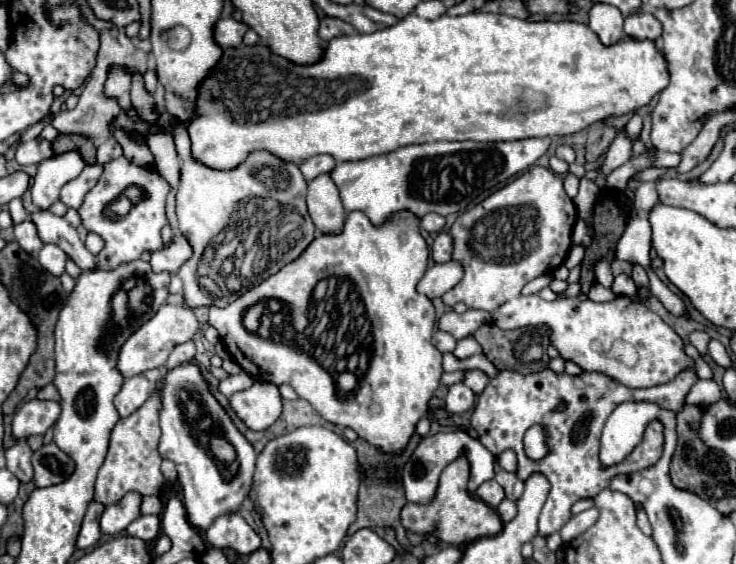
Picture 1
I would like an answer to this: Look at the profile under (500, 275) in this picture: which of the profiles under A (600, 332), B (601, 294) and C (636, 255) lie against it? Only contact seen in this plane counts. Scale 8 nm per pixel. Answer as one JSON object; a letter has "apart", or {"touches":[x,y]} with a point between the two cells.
{"A":{"touches":[506,300]},"B":"apart","C":"apart"}

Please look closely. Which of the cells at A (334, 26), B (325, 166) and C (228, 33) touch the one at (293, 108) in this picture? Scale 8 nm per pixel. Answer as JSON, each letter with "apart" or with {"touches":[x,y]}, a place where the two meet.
{"A":{"touches":[333,38]},"B":{"touches":[319,154]},"C":{"touches":[232,45]}}

